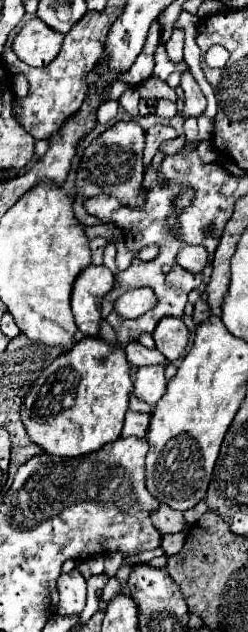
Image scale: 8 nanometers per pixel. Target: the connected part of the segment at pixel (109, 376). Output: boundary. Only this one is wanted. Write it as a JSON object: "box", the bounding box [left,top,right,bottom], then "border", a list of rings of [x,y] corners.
{"box":[22,337,132,457],"border":[[[84,337],[72,349],[58,355],[34,381],[24,403],[22,403],[22,423],[28,437],[40,445],[48,455],[56,457],[78,457],[100,449],[102,445],[116,441],[124,427],[124,415],[128,411],[128,399],[132,393],[130,363],[120,347],[108,345],[98,337]]]}

